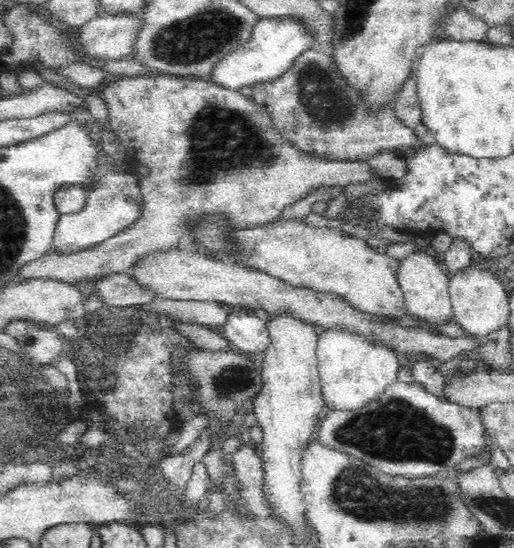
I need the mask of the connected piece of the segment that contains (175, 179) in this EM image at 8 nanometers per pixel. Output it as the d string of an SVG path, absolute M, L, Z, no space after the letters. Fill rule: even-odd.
M162 74L118 76L109 79L96 90L96 94L107 108L107 124L125 148L127 157L136 158L150 170L149 176L139 178L138 182L144 206L130 227L120 230L101 244L70 255L55 254L50 248L45 255L18 270L16 275L21 280L53 279L75 286L84 280L93 282L115 273L127 273L130 266L144 254L177 247L179 239L190 231L188 220L191 217L203 213L225 213L235 227L257 227L277 220L287 206L305 198L313 188L363 184L376 177L369 161L337 162L304 155L279 135L269 113L250 97L237 90L208 83L205 78Z

